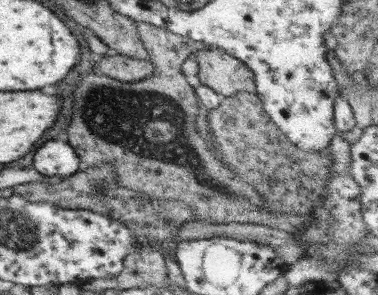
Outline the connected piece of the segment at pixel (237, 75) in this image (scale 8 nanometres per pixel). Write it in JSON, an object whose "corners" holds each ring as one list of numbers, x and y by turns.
{"corners":[[218,47,196,50,192,57,199,66,194,81,205,84,218,92,219,96,233,96,245,91,256,94,254,74,246,64]]}

